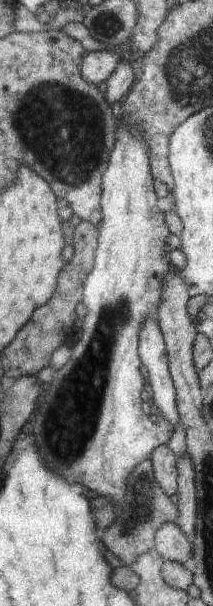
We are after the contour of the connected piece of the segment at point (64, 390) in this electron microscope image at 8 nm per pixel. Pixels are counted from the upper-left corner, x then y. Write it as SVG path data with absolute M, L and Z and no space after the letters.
M124 120L118 122L118 124L121 128L116 127L115 145L111 150L108 164L102 177L101 209L103 219L101 219L101 225L98 227L99 247L95 249L95 263L93 263L93 269L91 269L91 273L87 275L87 279L85 279L85 283L83 284L83 301L79 311L82 320L81 339L79 339L77 344L73 347L71 359L67 361L66 365L58 369L57 373L53 375L53 381L47 383L44 390L40 393L39 399L37 399L37 407L35 407L35 411L33 411L31 435L33 435L33 441L35 441L35 449L39 449L39 457L43 457L43 463L45 463L51 471L59 473L59 475L61 475L63 479L67 479L67 481L79 481L79 483L85 485L87 489L91 489L91 491L95 491L95 493L103 495L103 497L109 497L115 505L119 505L119 507L126 509L124 502L127 493L127 478L131 475L131 471L135 469L135 465L139 465L139 463L145 461L157 446L167 446L174 431L174 427L173 425L169 425L169 421L160 421L159 419L157 423L153 423L149 416L141 409L141 404L143 402L141 399L141 392L145 386L145 379L139 371L142 366L138 353L139 327L141 327L141 323L143 323L147 317L155 317L157 307L159 307L159 303L161 302L163 279L165 279L171 271L176 271L179 275L182 274L175 259L170 258L168 255L169 248L167 245L167 237L169 237L170 231L165 224L164 214L157 205L158 197L154 190L154 178L151 175L149 149L147 149L147 145L143 143L143 137L141 137L135 129L131 129Z

